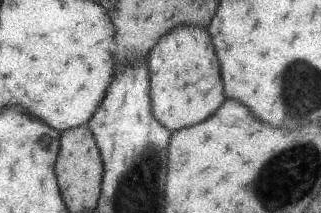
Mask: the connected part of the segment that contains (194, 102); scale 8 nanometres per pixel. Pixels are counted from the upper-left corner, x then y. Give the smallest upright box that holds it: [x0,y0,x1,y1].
[148,25,222,132]

